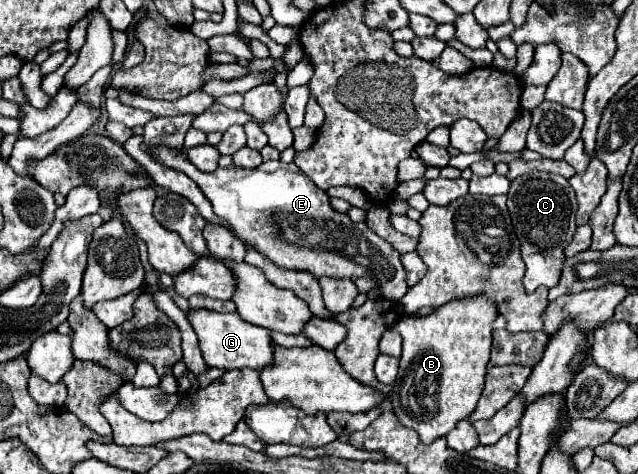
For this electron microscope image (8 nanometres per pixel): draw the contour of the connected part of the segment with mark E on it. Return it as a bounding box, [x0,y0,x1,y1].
[149,147,407,301]

